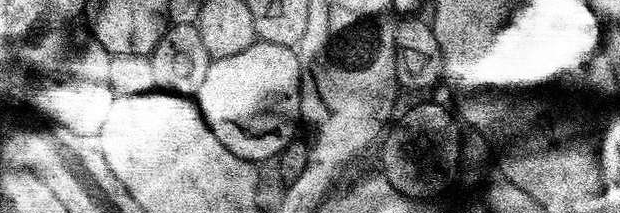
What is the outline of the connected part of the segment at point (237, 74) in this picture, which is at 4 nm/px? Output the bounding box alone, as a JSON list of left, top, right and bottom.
[197,40,300,164]

